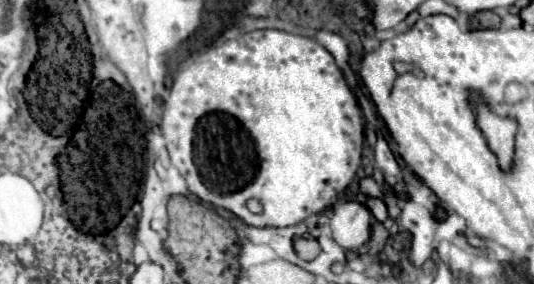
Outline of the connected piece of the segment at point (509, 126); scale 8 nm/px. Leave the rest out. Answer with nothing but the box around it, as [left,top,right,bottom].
[473,100,517,168]

